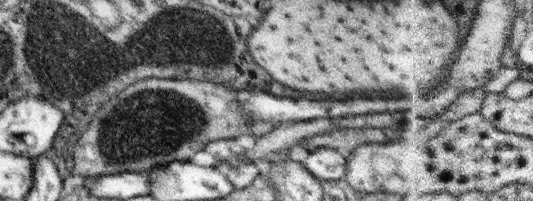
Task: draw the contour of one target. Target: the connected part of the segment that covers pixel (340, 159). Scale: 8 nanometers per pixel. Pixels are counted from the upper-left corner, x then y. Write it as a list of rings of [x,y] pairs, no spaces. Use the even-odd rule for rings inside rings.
[[[320,147],[301,155],[304,166],[320,181],[336,181],[344,178],[347,160],[336,149]]]

